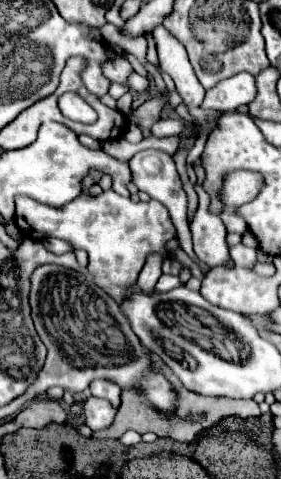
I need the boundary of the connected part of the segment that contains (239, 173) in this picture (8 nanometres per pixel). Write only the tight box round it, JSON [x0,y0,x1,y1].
[220,170,264,234]

